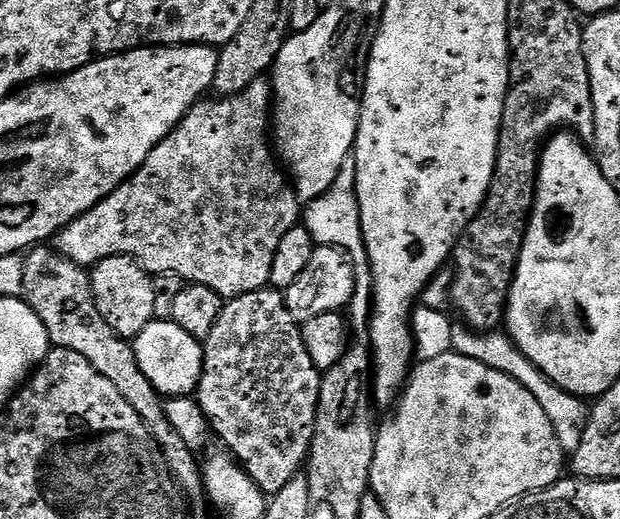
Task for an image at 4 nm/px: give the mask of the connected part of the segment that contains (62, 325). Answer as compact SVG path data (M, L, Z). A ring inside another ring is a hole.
M36 247L24 257L24 292L23 300L42 319L42 327L46 327L49 342L57 349L75 351L82 355L98 375L106 375L114 387L138 411L142 423L152 436L153 446L162 454L163 464L172 474L177 486L184 489L192 497L205 496L204 475L197 454L188 448L188 444L174 431L170 419L164 413L164 401L161 394L142 375L142 367L138 367L136 350L131 340L118 336L114 327L102 319L102 311L98 311L98 303L94 299L92 279L85 266L66 259L52 247Z

